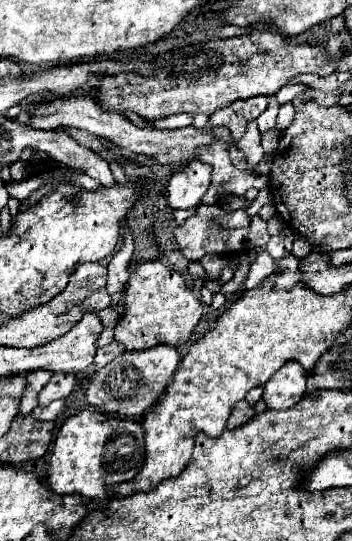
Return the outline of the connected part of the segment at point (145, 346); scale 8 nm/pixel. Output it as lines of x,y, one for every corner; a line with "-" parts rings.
143,262
137,272
127,282
127,304
115,326
115,340
125,346
127,352
141,352
155,348
159,344
169,344
179,348
189,342
195,326
203,316
203,304
187,288
183,276
169,270
161,262

